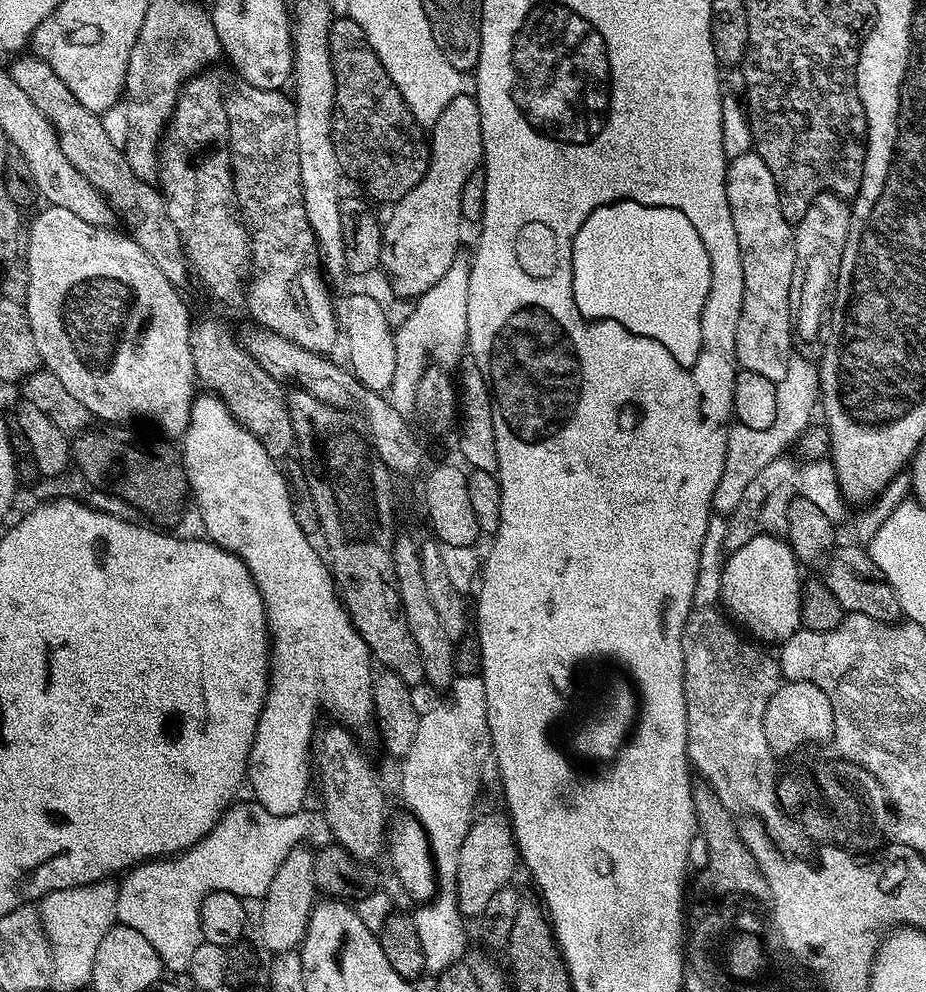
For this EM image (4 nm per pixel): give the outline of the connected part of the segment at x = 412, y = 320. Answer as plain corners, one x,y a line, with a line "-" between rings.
461,254
450,262
450,270
415,301
416,309
405,318
394,332
394,382
390,389
390,401
400,415
411,417
416,411
416,391
425,368
429,367
428,355
439,348
448,348
453,358
461,355
468,343
466,302
470,290
469,257

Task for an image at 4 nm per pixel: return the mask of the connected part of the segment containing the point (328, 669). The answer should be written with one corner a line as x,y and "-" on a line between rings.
215,394
197,395
192,402
192,409
188,411
188,428
182,437
182,476
186,481
191,499
196,499
196,504
200,507
200,520
204,523
203,535
211,540
213,544
224,548
227,552
232,552
236,556
242,558
242,562
250,570
250,574
254,578
254,582
258,586
258,590
262,594
262,602
264,609
268,615
268,630
270,633
270,679
268,681
268,697
264,699
262,706
262,714
258,718
258,726
254,734
254,742
252,749
248,755
248,771
246,773
247,783
252,783
252,792
255,803
261,804
266,810
270,810
270,814
278,814
279,816
292,816
295,812
301,811
305,806
304,799
308,796
308,779
313,779
314,776
314,760
312,764
312,752
314,756
314,746
312,750
312,731
316,728
316,711
320,708
320,699
324,699
342,719
348,724
364,724
373,719
372,711
372,682
374,679
374,657
368,651
366,642
362,638
362,634
352,624
352,619
348,617
348,610
344,607
340,593
337,587
337,581
334,579
329,565
326,563
325,557
316,553
317,545
306,538
306,534
302,534
302,526
298,526
298,522
294,518
294,510
290,502
290,494
288,487
284,481
284,475
281,474
277,461
270,454
266,454
266,450
262,446
262,442
258,442
258,438
254,438
254,434
250,434
245,428
236,422
236,419
230,414
230,410
220,401
220,397

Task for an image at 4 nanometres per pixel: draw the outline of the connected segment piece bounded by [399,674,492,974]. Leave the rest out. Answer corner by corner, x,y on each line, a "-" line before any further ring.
472,674
472,676
457,675
453,679
450,687
447,689
445,698
441,704
436,704
427,713
426,711
421,715
418,722
418,734
414,734
414,742
410,746
410,750
406,750
406,754
399,761
400,764
400,796
404,799
404,804
409,813
415,816
418,823
424,827
428,835
428,844
432,847
432,860
436,863
436,893
433,899
421,903
416,912
413,911
412,917
417,927
418,940
420,951
423,954
424,967
432,974
438,974
452,964
459,963
465,956
466,950
466,930
464,928
465,919
463,913
460,911
460,903
457,896
457,872
458,872
458,858
462,850
462,842
466,842
466,834
470,830
470,826
474,823
474,816
472,816
472,807
476,804
476,791
482,788
482,781
480,772
482,770
483,760
490,756
492,750
492,739
490,738
490,726
488,725
488,707
486,706
486,690
484,689
484,679
479,674

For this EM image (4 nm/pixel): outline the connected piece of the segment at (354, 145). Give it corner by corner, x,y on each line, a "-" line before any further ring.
350,18
343,19
333,19
328,39
336,83
332,111
334,150
347,179
349,176
364,184
369,197
395,202
410,194
426,174
430,144
386,66
368,45
362,26

